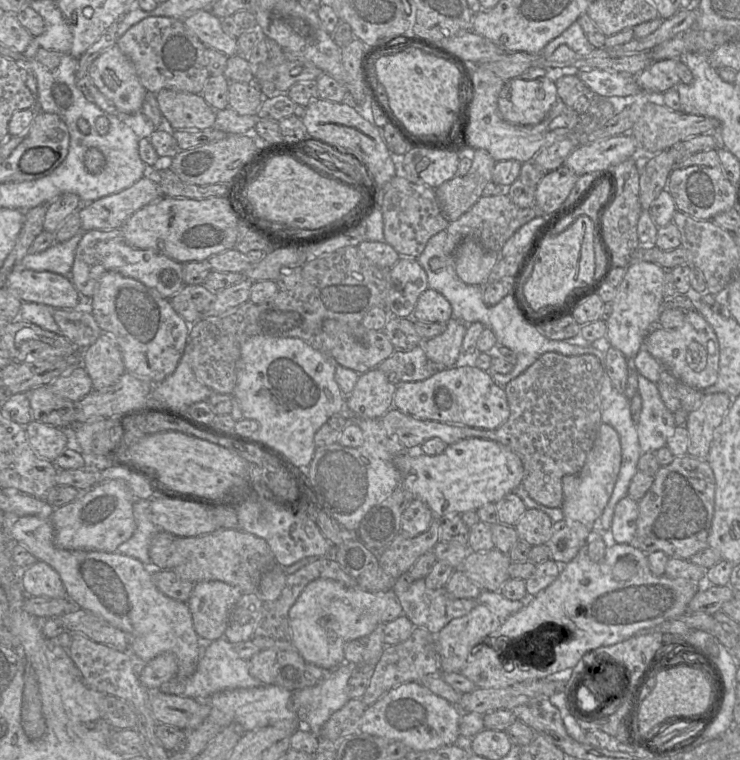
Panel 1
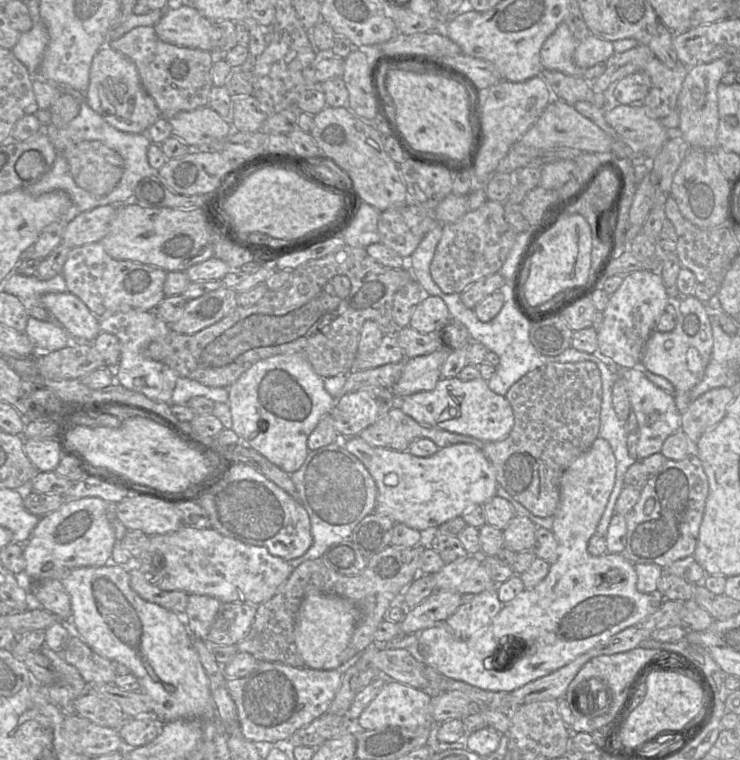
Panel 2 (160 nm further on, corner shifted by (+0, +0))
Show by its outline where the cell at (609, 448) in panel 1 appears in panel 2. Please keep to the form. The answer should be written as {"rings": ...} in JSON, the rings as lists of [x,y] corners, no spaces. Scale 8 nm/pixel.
{"rings":[[[598,437],[587,451],[569,465],[560,479],[560,501],[553,515],[551,529],[558,542],[558,558],[551,564],[544,580],[503,604],[492,622],[468,639],[457,638],[446,623],[422,630],[413,649],[416,655],[448,678],[486,691],[513,692],[569,664],[581,654],[605,643],[622,630],[640,624],[654,613],[665,599],[658,592],[638,591],[635,564],[628,561],[623,554],[607,552],[601,556],[593,556],[588,552],[589,539],[596,533],[615,480],[614,453],[610,444]]]}

